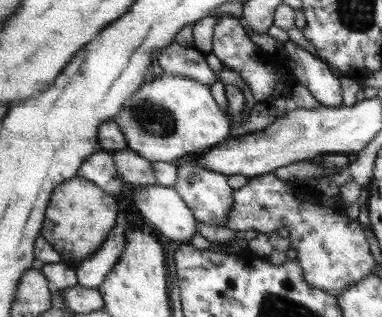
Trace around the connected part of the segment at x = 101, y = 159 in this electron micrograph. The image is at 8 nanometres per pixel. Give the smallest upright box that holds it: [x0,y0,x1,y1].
[80,149,124,198]

